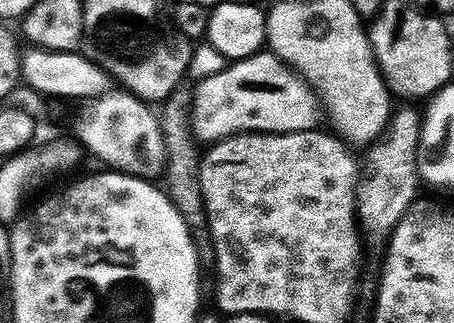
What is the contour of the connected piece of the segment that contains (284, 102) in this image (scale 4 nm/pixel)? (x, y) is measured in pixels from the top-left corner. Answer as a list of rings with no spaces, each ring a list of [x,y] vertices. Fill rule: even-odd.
[[[262,51],[247,60],[232,62],[219,75],[211,75],[200,82],[193,94],[191,108],[193,136],[198,142],[216,143],[228,137],[241,137],[245,133],[311,133],[318,128],[319,98],[309,84],[298,77],[273,53]]]

